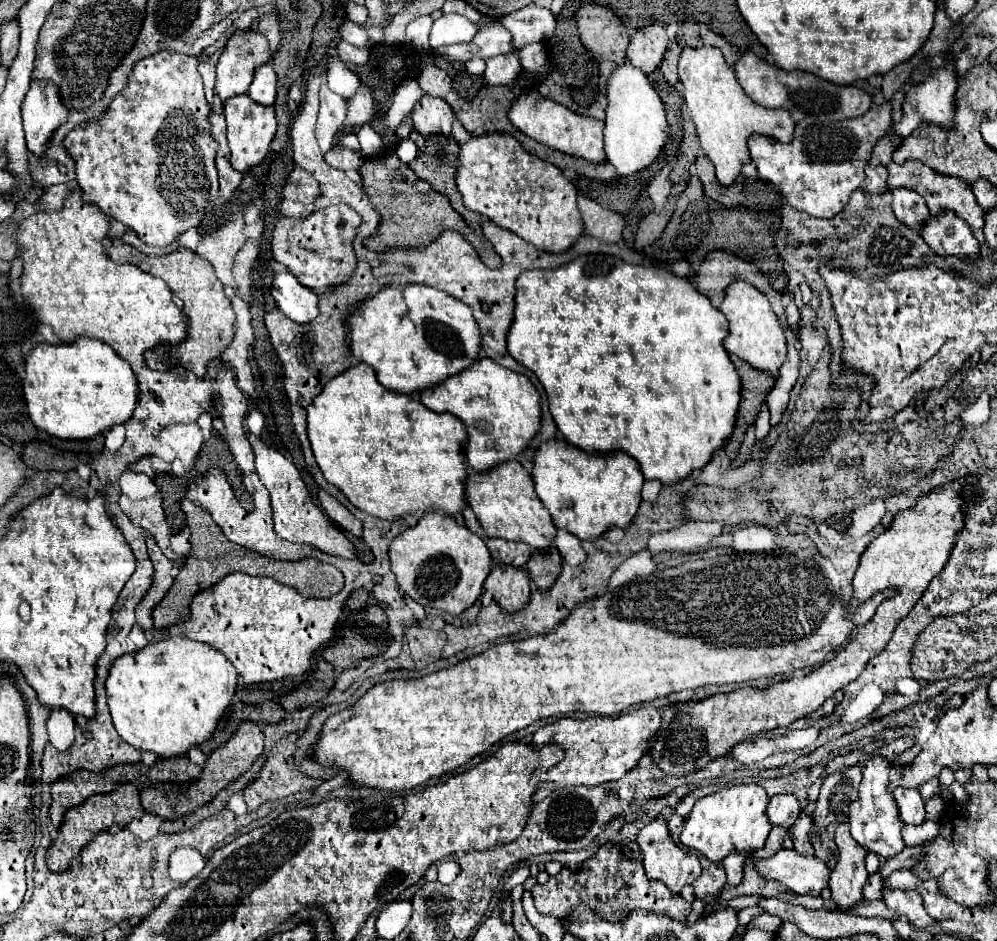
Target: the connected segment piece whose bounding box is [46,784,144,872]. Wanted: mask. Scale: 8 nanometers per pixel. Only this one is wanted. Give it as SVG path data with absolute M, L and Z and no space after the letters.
M118 784L118 788L110 794L98 794L90 796L86 802L70 808L64 816L64 822L60 826L58 838L54 844L48 848L46 862L52 872L64 872L68 870L72 858L78 858L82 848L100 832L110 830L112 826L128 826L134 818L140 818L144 814L142 804L140 804L140 790L134 784Z

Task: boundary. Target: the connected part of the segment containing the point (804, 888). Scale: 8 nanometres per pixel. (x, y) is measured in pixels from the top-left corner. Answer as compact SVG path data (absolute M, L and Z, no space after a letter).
M780 850L776 852L772 858L768 860L758 860L756 862L758 872L766 878L766 880L778 880L782 882L786 888L794 890L796 894L810 894L810 896L820 896L824 888L828 888L828 876L830 876L830 868L816 856L802 856L796 850Z

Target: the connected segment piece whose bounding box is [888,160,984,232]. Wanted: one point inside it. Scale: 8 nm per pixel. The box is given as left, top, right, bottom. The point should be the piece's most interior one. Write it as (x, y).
(941, 193)

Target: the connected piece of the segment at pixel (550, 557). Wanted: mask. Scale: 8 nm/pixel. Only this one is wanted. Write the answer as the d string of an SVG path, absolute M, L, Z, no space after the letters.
M552 548L548 554L532 552L526 570L530 580L538 586L538 590L550 590L562 572L562 558L556 548Z

